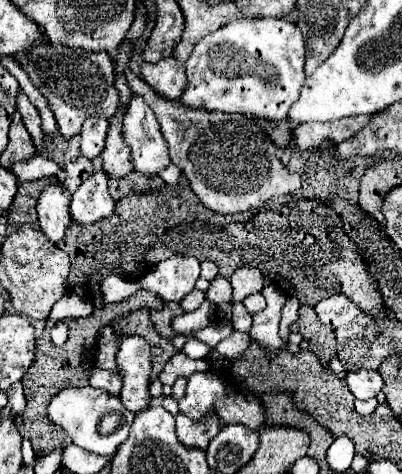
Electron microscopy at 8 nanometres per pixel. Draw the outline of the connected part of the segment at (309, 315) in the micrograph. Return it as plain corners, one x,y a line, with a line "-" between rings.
300,306
298,320
292,324
292,332
294,328
304,336
304,340
310,342
310,350
320,358
320,362
328,364
330,356
336,354
334,330
316,320
316,312
312,306

